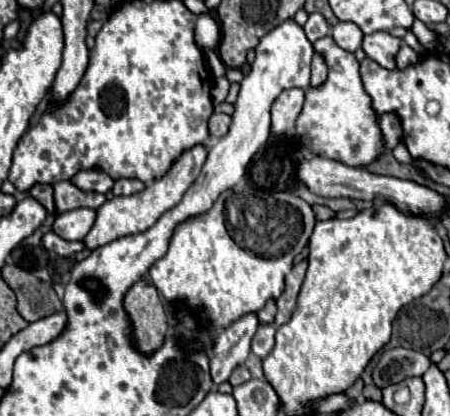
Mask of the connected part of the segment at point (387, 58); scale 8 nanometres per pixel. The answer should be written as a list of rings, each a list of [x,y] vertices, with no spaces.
[[[385,31],[365,35],[365,39],[363,39],[365,55],[389,71],[397,69],[395,55],[399,51],[399,45],[401,45],[401,39],[393,37],[391,33],[385,33]]]

